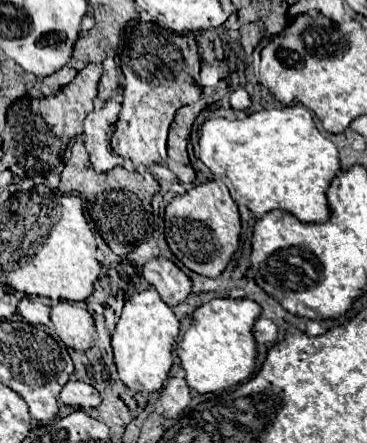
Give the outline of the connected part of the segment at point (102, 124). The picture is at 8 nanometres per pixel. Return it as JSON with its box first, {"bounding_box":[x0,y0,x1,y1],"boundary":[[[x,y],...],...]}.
{"bounding_box":[76,100,123,172],"boundary":[[[107,100],[101,110],[95,110],[85,118],[83,134],[76,137],[85,144],[95,172],[107,172],[107,170],[123,164],[123,158],[113,152],[111,142],[109,142],[113,136],[113,130],[115,130],[119,110],[121,110],[119,102]]]}

